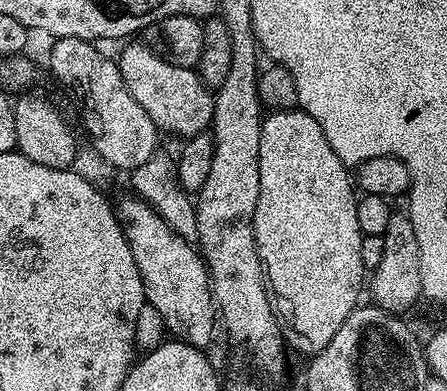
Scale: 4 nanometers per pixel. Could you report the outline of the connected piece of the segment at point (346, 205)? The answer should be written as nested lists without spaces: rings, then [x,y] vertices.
[[[300,107],[270,111],[261,121],[259,142],[261,143],[259,146],[259,202],[255,202],[253,229],[255,230],[255,246],[261,259],[263,279],[269,291],[269,305],[273,307],[273,312],[277,315],[277,322],[281,325],[284,343],[292,351],[294,348],[295,351],[302,352],[305,358],[312,358],[331,342],[331,338],[338,333],[343,322],[346,322],[348,316],[358,307],[357,299],[360,298],[361,292],[363,296],[363,281],[366,279],[367,269],[363,266],[363,258],[359,258],[362,237],[357,213],[359,196],[355,191],[350,169],[341,161],[339,154],[335,154],[335,150],[331,150],[331,142],[327,142],[327,138],[323,138],[323,130],[319,130],[319,122],[315,122],[315,118],[311,118],[311,114],[301,111]]]

